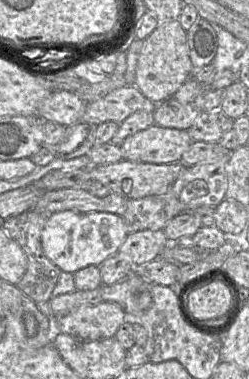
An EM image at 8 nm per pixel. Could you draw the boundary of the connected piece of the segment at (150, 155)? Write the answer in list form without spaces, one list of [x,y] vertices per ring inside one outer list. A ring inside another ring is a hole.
[[[152,125],[127,137],[122,143],[123,158],[133,162],[168,164],[180,162],[193,139],[188,130]]]

